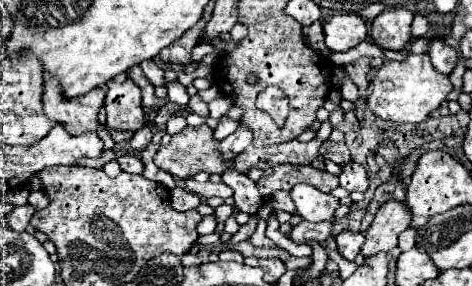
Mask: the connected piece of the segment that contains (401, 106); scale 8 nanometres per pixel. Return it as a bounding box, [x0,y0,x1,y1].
[367,53,453,123]

